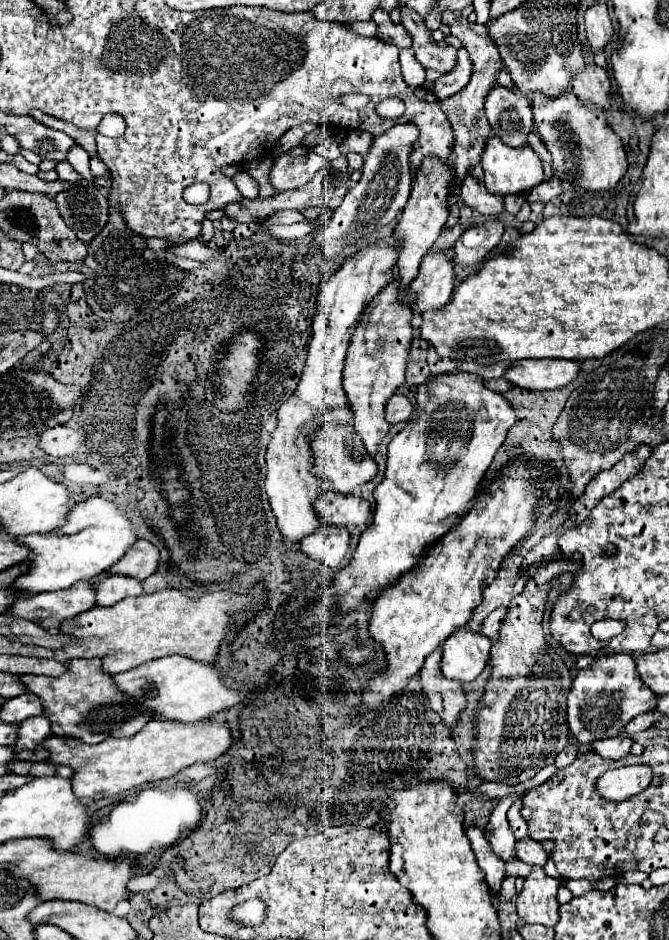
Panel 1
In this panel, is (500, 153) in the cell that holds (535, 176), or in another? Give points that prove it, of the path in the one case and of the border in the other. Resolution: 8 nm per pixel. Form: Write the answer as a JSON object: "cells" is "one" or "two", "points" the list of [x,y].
{"cells":"one","points":[[501,158]]}

